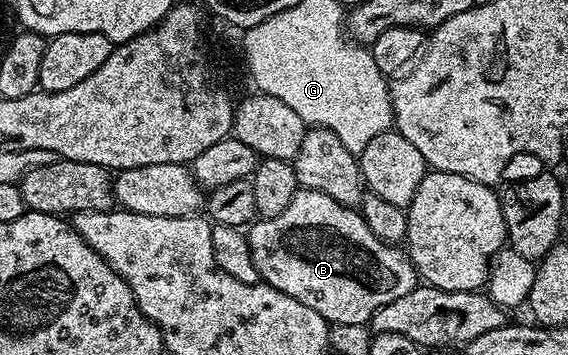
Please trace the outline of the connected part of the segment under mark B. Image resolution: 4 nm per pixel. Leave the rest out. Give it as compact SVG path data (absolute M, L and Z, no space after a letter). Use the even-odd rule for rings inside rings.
M297 190L295 197L291 197L291 205L287 205L283 213L270 219L258 218L247 234L260 282L279 289L279 293L287 293L287 297L295 297L295 301L303 301L303 305L315 309L315 313L322 315L330 325L368 324L379 308L411 293L419 283L408 250L379 241L379 237L367 229L367 221L363 221L360 210L344 207L327 197L327 193Z

